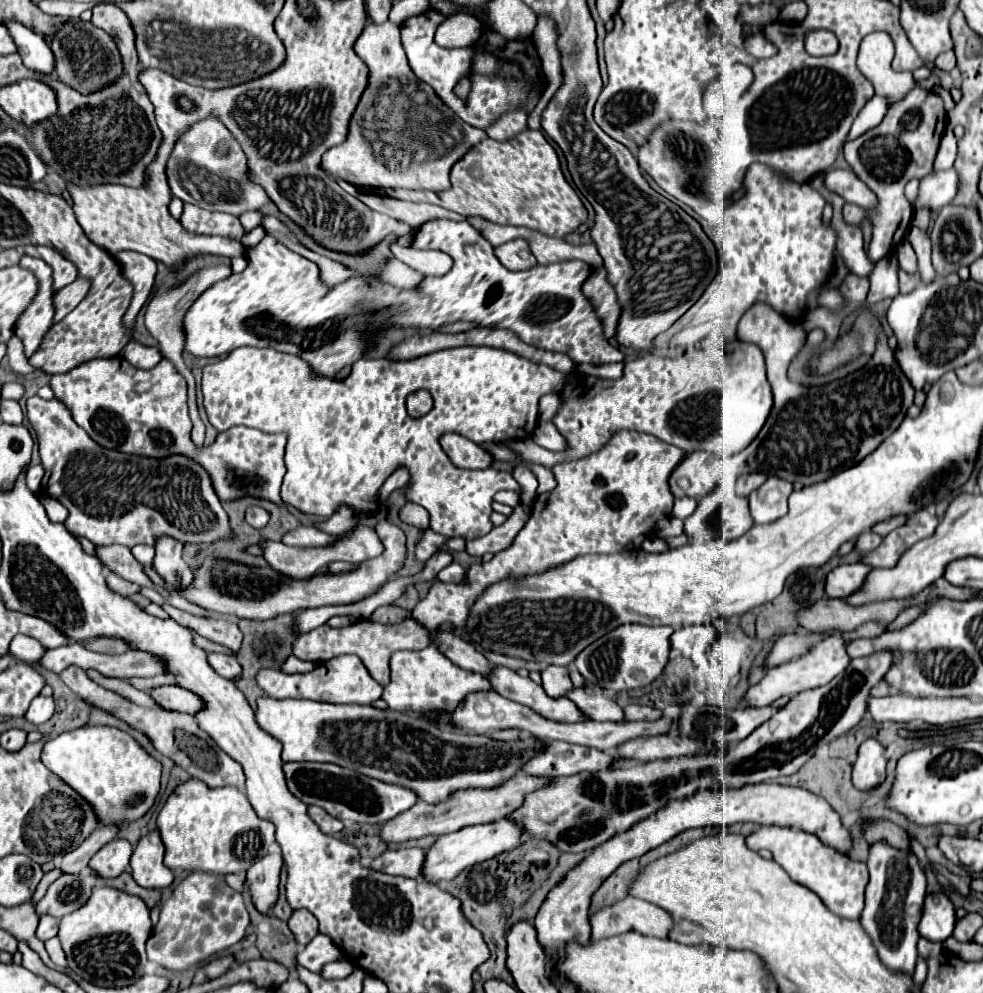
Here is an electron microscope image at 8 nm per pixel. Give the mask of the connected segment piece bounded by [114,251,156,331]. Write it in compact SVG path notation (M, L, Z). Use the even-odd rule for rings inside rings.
M118 251L114 255L120 265L122 265L122 273L124 277L134 285L134 297L132 303L128 307L128 311L122 317L122 325L128 331L134 331L134 321L136 315L140 311L140 307L144 305L144 301L150 295L150 289L154 285L154 275L156 275L156 261L148 255L136 253L136 251Z

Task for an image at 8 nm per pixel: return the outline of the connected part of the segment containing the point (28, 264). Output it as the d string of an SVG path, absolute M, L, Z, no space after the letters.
M22 257L20 267L32 271L34 277L38 279L36 297L18 315L18 319L14 323L14 333L22 339L24 349L26 349L26 357L30 357L34 353L34 349L38 349L40 339L44 337L46 329L50 329L50 325L52 325L50 323L52 315L54 315L52 269L42 259L36 259L36 257Z

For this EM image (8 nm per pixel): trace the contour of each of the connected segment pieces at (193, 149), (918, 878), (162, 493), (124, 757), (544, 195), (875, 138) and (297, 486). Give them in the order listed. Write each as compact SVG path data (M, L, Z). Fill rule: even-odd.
M188 129L174 147L166 175L174 197L208 211L242 215L246 211L258 211L266 203L272 203L264 187L248 177L246 155L234 137L230 137L226 131Z
M874 843L868 857L870 883L866 887L866 905L860 915L860 923L872 937L882 963L890 969L912 973L916 965L916 943L918 943L918 923L922 917L922 907L926 899L926 875L918 865L916 855L890 849L890 845Z
M34 395L34 397L26 399L26 409L28 409L28 421L30 421L30 425L34 427L36 437L38 437L40 459L42 459L42 465L44 465L44 471L46 471L46 473L44 473L44 479L42 479L44 493L50 495L50 497L54 497L54 499L58 499L58 501L68 509L68 519L66 519L64 525L66 525L66 529L68 529L74 537L86 537L86 539L92 541L94 545L114 545L114 543L118 543L118 545L126 545L126 547L134 547L134 545L138 545L138 543L142 543L142 545L156 545L156 541L158 541L160 537L172 537L172 539L182 541L182 543L200 543L200 545L214 545L214 543L218 543L218 541L222 541L222 539L234 539L234 531L232 531L232 527L230 527L230 519L228 519L228 515L226 515L226 511L224 511L220 499L216 497L216 493L214 493L214 489L212 489L212 485L210 485L210 479L206 477L206 471L204 471L200 465L196 465L194 461L190 461L188 457L178 457L178 455L174 455L174 457L166 457L166 459L154 461L154 459L148 459L148 457L128 457L128 455L122 455L122 453L118 453L118 451L104 449L104 447L96 445L96 443L86 435L86 431L82 431L82 429L74 423L74 419L72 419L68 407L66 407L60 399L50 399L50 401L46 401L46 399L40 399L40 397Z
M84 725L60 733L44 745L42 763L94 805L102 825L114 819L130 823L142 817L160 791L162 763L146 753L132 735L116 727Z
M526 129L510 141L498 143L494 139L484 139L480 143L476 143L458 163L454 163L452 173L450 173L450 181L452 181L452 187L448 191L442 191L442 193L398 189L398 199L434 203L434 205L440 205L444 209L456 211L464 217L476 215L476 217L482 217L482 219L488 219L488 221L500 223L500 225L522 225L522 227L540 231L548 237L564 237L566 233L578 229L588 219L586 208L580 201L580 197L576 195L576 191L570 191L570 185L562 175L558 155L542 131Z
M914 87L902 101L890 105L880 125L868 129L858 139L844 145L844 157L852 171L878 195L876 213L868 213L866 209L852 203L844 203L842 207L842 217L848 225L860 225L866 217L878 221L874 223L874 235L868 249L868 257L874 263L886 257L902 241L904 231L910 227L914 207L906 199L904 187L910 179L922 179L932 171L942 137L942 133L936 133L936 123L942 113L944 105L940 97L932 97L930 91Z
M270 347L236 349L226 359L206 365L202 371L204 409L208 413L208 421L218 431L226 431L234 425L246 425L264 433L286 433L286 475L282 483L284 503L320 517L330 517L330 513L334 513L342 503L356 507L362 513L375 513L380 506L378 489L396 467L404 465L410 471L410 485L404 495L408 501L422 505L430 513L430 529L444 537L462 537L466 541L478 539L492 529L490 513L494 495L502 489L518 491L520 485L506 471L470 471L456 467L442 449L440 437L444 433L458 433L474 443L508 443L510 439L528 439L538 425L540 397L562 391L568 381L568 373L560 373L548 365L528 361L494 347L442 349L408 361L360 359L342 381L316 375L304 359ZM418 389L428 389L432 393L434 407L432 413L414 419L406 413L406 395Z

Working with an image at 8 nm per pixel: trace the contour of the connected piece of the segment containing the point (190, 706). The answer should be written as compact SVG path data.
M164 685L164 687L156 687L152 691L152 697L166 709L170 711L180 711L180 713L190 713L196 715L202 707L204 701L202 697L198 697L196 693L178 687L178 685Z

